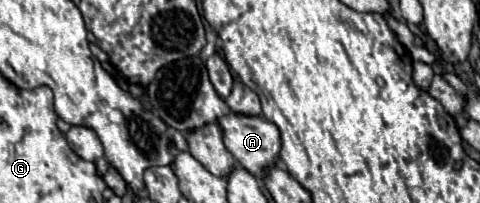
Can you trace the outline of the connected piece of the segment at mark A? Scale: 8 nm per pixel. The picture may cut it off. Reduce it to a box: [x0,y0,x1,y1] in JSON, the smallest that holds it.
[218,112,280,178]

